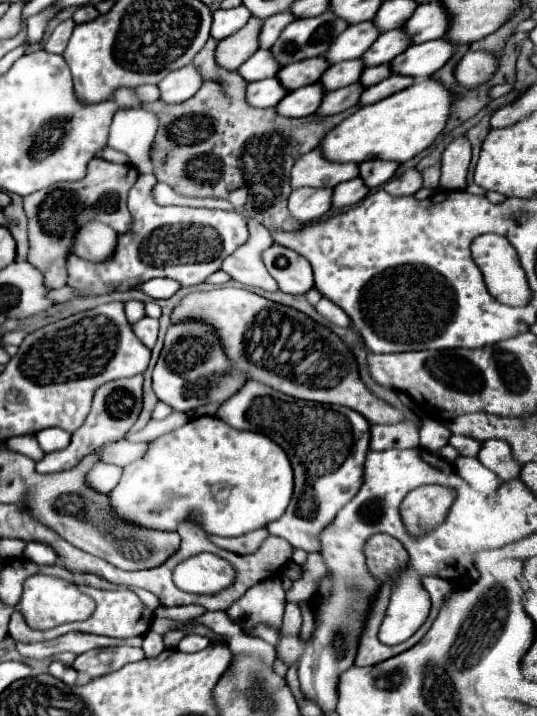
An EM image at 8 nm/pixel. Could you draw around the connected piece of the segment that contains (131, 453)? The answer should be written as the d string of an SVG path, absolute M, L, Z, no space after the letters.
M120 439L116 443L110 443L106 447L102 447L100 453L100 461L102 463L112 463L112 465L128 465L130 461L138 459L144 453L144 443L130 443L126 439Z

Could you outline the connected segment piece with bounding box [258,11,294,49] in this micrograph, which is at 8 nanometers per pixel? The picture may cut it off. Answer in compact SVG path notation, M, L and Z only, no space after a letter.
M288 11L278 13L278 15L274 15L274 17L268 17L268 19L264 21L264 25L262 25L262 35L260 35L260 39L258 39L260 47L262 47L262 49L270 49L270 45L278 39L280 31L282 31L288 23L292 23L292 21L294 21L294 15L288 13Z

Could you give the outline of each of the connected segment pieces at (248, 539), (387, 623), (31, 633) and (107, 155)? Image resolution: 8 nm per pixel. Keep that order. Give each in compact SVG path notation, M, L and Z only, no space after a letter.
M258 529L258 531L252 531L244 537L234 537L234 539L222 539L222 537L212 537L208 535L208 539L226 549L226 551L232 551L232 553L238 553L238 555L250 555L254 551L258 551L258 547L262 545L262 541L268 537L268 531L266 529Z
M406 569L392 591L392 601L382 625L382 641L398 645L414 635L430 613L430 595L422 589L420 575Z
M12 615L12 617L10 617L10 637L12 637L14 641L34 643L34 641L40 641L40 635L48 635L48 631L30 629L30 627L26 625L26 621L22 619L22 615Z
M104 147L102 151L98 151L98 157L106 159L106 161L112 161L112 163L122 163L122 165L128 165L130 163L130 159L124 153L114 151L114 149L108 149L108 147Z

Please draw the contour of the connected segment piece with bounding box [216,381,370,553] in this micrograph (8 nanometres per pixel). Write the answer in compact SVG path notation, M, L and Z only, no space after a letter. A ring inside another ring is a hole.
M248 381L218 409L216 417L234 429L258 431L286 451L294 469L294 495L286 513L278 521L268 523L266 529L270 535L286 539L294 549L304 549L306 553L318 551L318 533L334 519L336 511L358 493L362 485L366 431L370 443L370 423L366 427L366 419L348 407L300 401L258 381ZM306 467L320 467L320 475L318 471L310 471Z

